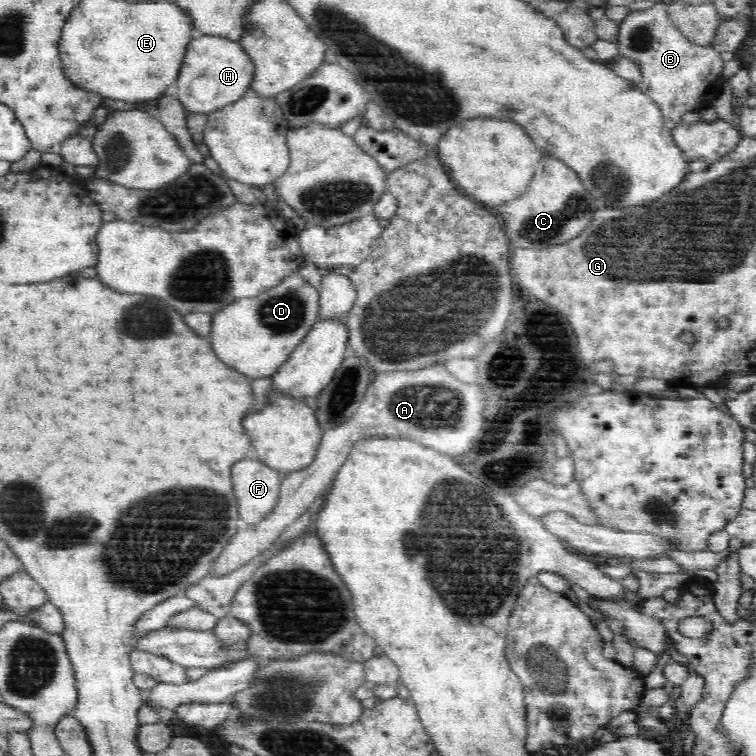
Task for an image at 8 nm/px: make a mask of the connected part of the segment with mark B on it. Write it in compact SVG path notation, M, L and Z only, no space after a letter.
M655 3L653 7L644 10L630 11L622 22L618 23L618 48L619 55L626 56L638 62L641 70L640 84L644 84L642 94L648 96L661 110L664 124L669 128L676 128L682 122L686 112L698 111L709 103L717 93L721 83L723 62L720 52L710 47L696 46L678 29L672 25L667 16L666 3Z

